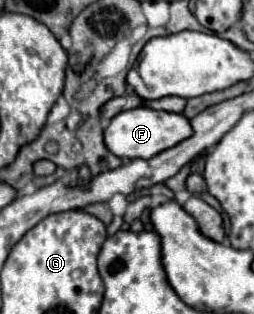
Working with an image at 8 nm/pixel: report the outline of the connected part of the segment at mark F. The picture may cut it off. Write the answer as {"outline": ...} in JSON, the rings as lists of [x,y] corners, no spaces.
{"outline":[[[136,107],[124,113],[118,113],[104,131],[106,147],[118,155],[120,159],[150,159],[164,149],[178,145],[180,141],[192,137],[190,119],[182,113],[168,113],[168,111],[154,111],[148,107]]]}

